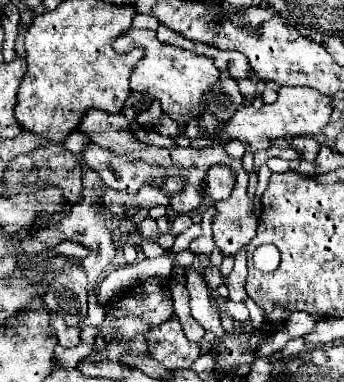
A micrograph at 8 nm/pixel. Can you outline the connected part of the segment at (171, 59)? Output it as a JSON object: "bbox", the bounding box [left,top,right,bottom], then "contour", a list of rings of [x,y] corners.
{"bbox":[114,28,220,124],"contour":[[[132,28],[126,36],[120,36],[114,42],[114,48],[118,52],[126,52],[134,46],[144,46],[146,54],[130,76],[130,88],[156,98],[162,104],[164,114],[168,114],[178,124],[188,124],[192,118],[198,118],[206,108],[206,98],[204,98],[206,92],[210,90],[210,86],[214,86],[220,80],[214,60],[208,56],[200,56],[196,52],[162,44],[156,38],[154,30]]]}

